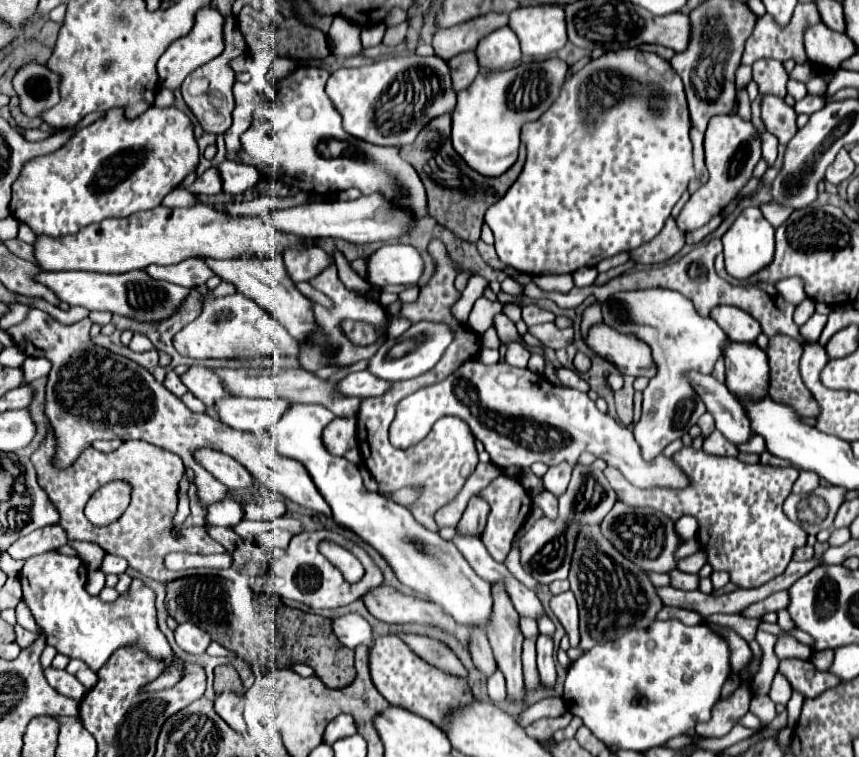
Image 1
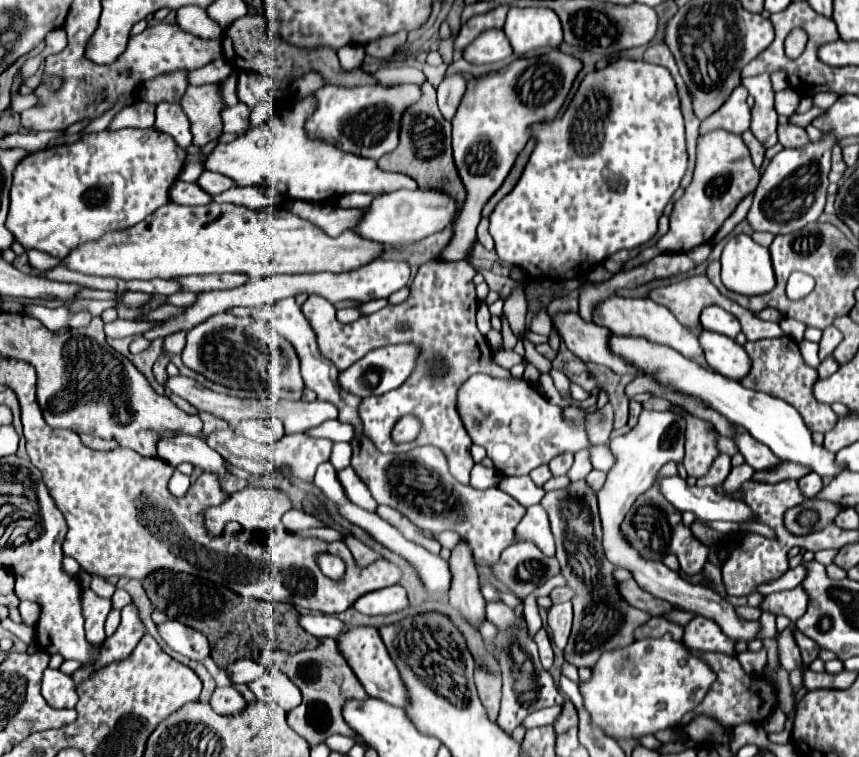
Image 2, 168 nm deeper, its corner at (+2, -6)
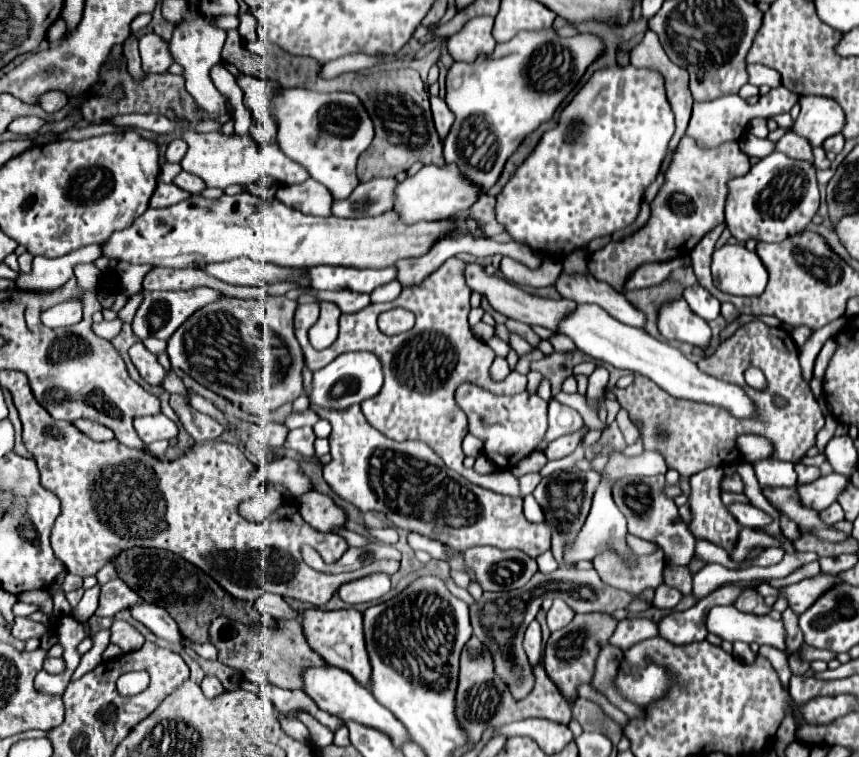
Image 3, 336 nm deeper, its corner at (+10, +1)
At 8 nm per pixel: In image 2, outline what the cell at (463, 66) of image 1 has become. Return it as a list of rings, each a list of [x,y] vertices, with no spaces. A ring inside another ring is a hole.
[[[461,73],[447,75],[441,81],[441,85],[437,89],[437,105],[439,105],[439,111],[443,113],[443,117],[447,121],[453,119],[463,93],[465,93],[465,79],[461,77]]]

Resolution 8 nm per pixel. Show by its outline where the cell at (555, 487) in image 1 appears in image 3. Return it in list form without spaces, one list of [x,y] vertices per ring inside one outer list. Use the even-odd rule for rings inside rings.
[[[577,432],[577,434],[569,434],[569,436],[561,436],[561,438],[553,440],[553,442],[545,448],[545,456],[547,456],[547,460],[565,458],[567,454],[571,454],[571,452],[577,448],[581,436],[583,436],[583,432]]]

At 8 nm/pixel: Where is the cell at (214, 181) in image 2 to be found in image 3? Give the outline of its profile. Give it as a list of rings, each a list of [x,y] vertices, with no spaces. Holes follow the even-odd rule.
[[[189,172],[177,174],[177,178],[173,180],[173,184],[177,184],[181,190],[187,190],[191,194],[199,194],[201,190],[205,190],[203,180],[199,176],[195,176],[195,174],[189,174]]]

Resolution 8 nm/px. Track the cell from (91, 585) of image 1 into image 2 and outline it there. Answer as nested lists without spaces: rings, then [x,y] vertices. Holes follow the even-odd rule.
[[[91,589],[81,593],[83,617],[85,617],[85,633],[92,645],[101,645],[105,641],[105,619],[111,611],[111,601],[97,597]]]

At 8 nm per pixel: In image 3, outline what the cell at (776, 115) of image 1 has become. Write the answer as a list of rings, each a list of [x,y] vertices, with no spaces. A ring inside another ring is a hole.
[[[787,130],[783,134],[783,138],[777,142],[775,148],[781,150],[783,154],[791,156],[791,158],[807,158],[809,162],[813,162],[813,152],[811,152],[813,148],[811,148],[811,144],[807,142],[807,138],[795,134],[793,130]]]

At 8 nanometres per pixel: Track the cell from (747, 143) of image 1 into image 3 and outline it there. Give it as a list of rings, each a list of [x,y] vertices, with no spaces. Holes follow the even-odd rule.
[[[683,136],[669,170],[665,184],[657,198],[651,202],[649,222],[633,236],[621,242],[609,242],[589,258],[589,270],[597,280],[609,282],[615,290],[623,292],[625,280],[645,262],[665,262],[677,256],[687,256],[695,244],[717,224],[725,222],[727,182],[749,172],[749,156],[741,152],[737,142],[723,142],[715,148],[703,148],[693,138]]]

